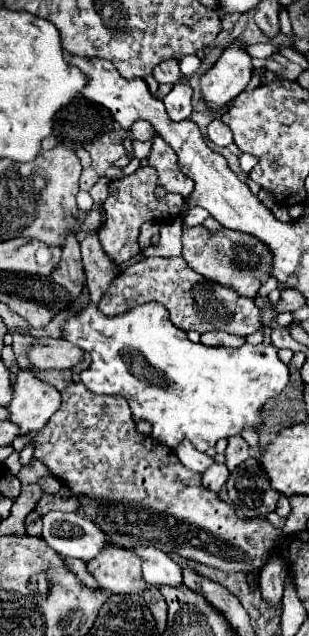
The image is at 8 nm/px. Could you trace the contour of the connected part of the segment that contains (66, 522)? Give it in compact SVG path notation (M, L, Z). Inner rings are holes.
M50 511L42 521L42 539L60 555L90 561L106 545L106 535L84 515Z

